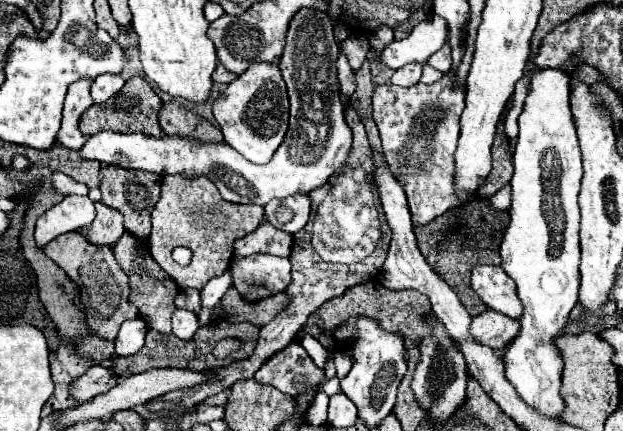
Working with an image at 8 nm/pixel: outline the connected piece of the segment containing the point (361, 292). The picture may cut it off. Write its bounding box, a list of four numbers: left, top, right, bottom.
[302,280,432,350]

